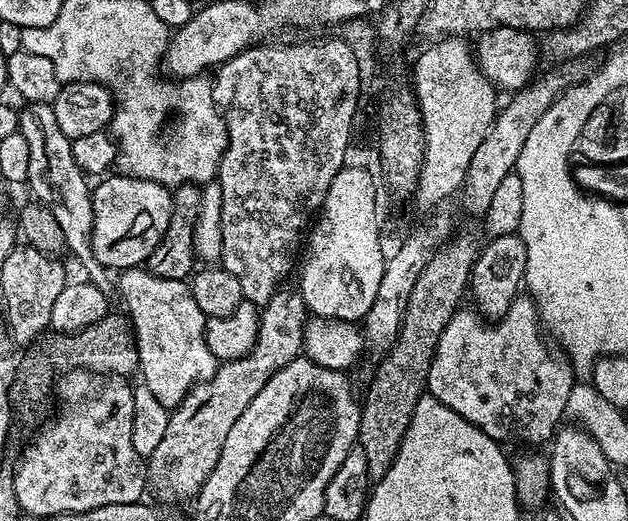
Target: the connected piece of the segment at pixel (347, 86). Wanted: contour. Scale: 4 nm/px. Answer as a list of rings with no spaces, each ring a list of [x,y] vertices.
[[[344,38],[309,40],[306,44],[269,44],[266,48],[261,47],[263,46],[244,48],[238,56],[231,58],[226,64],[220,65],[216,69],[217,76],[212,77],[213,100],[217,103],[217,109],[220,110],[221,117],[225,119],[227,126],[227,150],[221,159],[216,179],[216,183],[221,184],[221,260],[219,260],[219,264],[231,274],[235,274],[239,286],[243,286],[245,299],[258,306],[266,304],[282,287],[281,279],[292,268],[294,271],[295,261],[298,259],[299,249],[303,244],[303,237],[306,235],[315,213],[325,200],[327,190],[331,186],[331,178],[335,178],[335,174],[339,174],[339,170],[346,167],[345,155],[349,152],[349,139],[353,136],[353,119],[357,116],[357,103],[361,100],[361,76],[363,76],[363,70],[355,58],[352,46]]]

